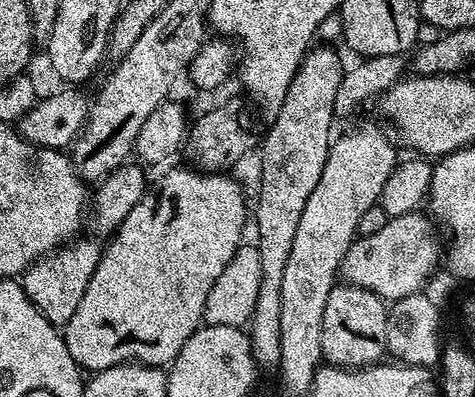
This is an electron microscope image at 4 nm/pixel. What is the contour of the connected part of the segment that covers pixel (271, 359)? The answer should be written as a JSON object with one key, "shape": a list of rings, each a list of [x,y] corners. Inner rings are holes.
{"shape":[[[317,44],[305,55],[299,64],[291,84],[287,88],[287,96],[283,96],[283,108],[279,108],[279,116],[268,123],[269,131],[261,142],[261,183],[257,186],[257,239],[255,245],[259,252],[259,296],[255,299],[255,312],[249,317],[247,333],[253,349],[253,359],[258,367],[276,367],[281,360],[279,348],[279,307],[283,305],[283,272],[287,268],[287,260],[291,257],[291,243],[295,240],[295,232],[299,229],[299,216],[303,216],[303,207],[307,204],[307,196],[319,184],[319,176],[323,174],[323,164],[327,164],[327,156],[331,145],[329,129],[335,125],[333,109],[335,96],[338,95],[339,84],[346,74],[346,67],[341,67],[341,58],[329,44]]]}

